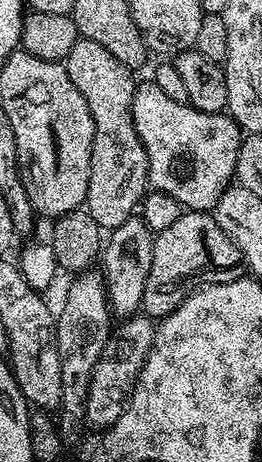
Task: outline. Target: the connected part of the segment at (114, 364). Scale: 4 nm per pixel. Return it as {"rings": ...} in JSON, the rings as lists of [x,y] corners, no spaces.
{"rings":[[[136,314],[128,316],[118,325],[117,331],[113,336],[113,352],[104,355],[103,359],[97,361],[93,370],[93,378],[89,386],[87,395],[87,419],[88,425],[106,430],[117,422],[117,418],[123,412],[125,401],[138,378],[143,364],[147,361],[149,350],[153,346],[153,338],[157,327],[156,321],[146,314]]]}

